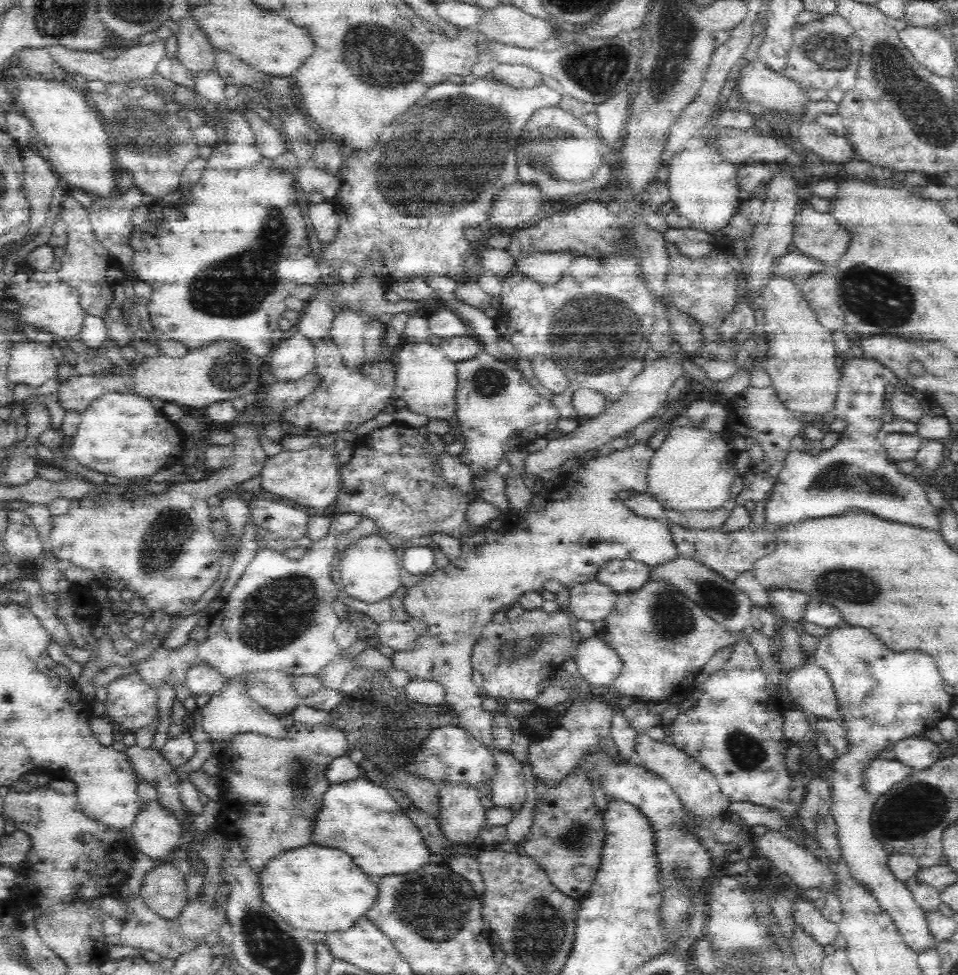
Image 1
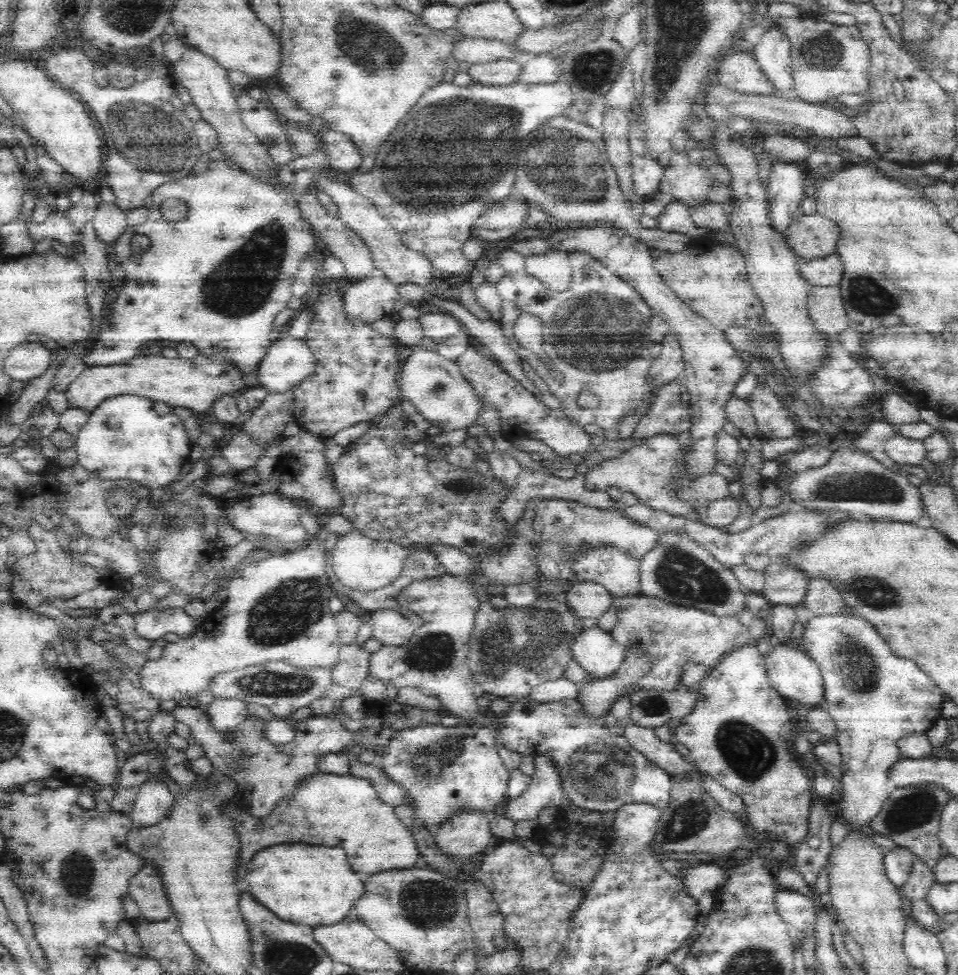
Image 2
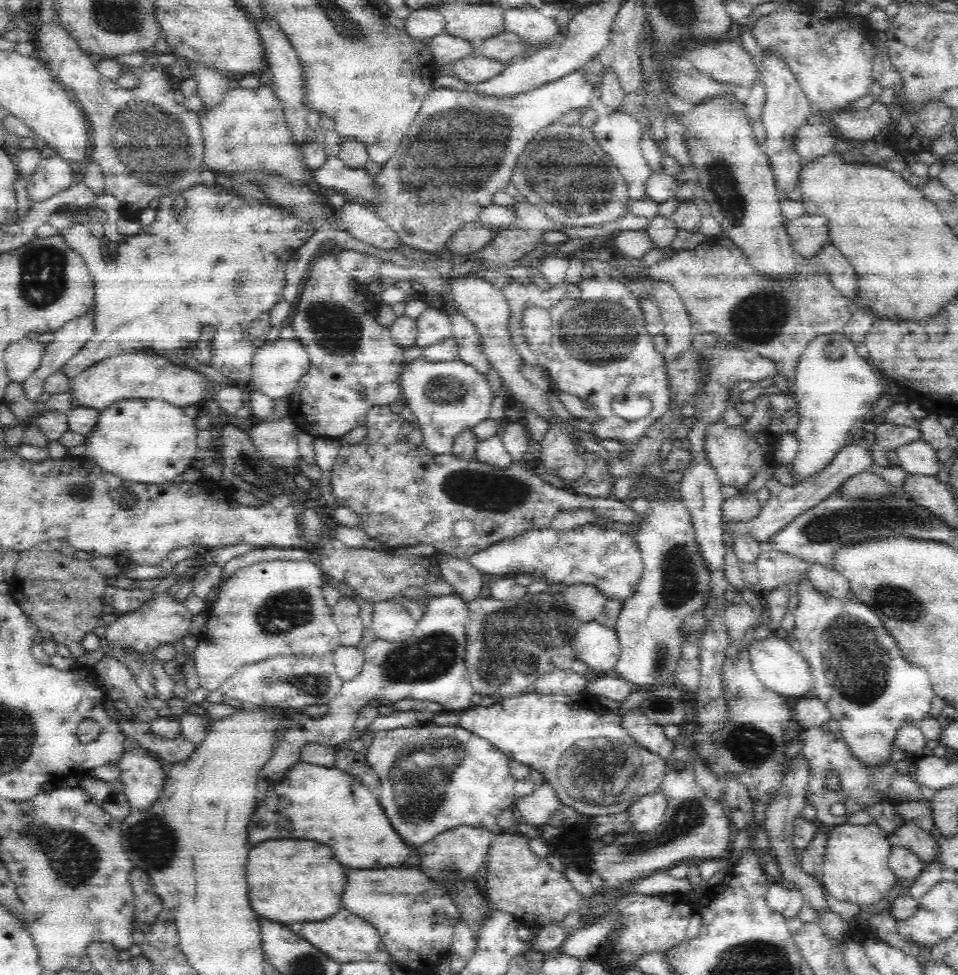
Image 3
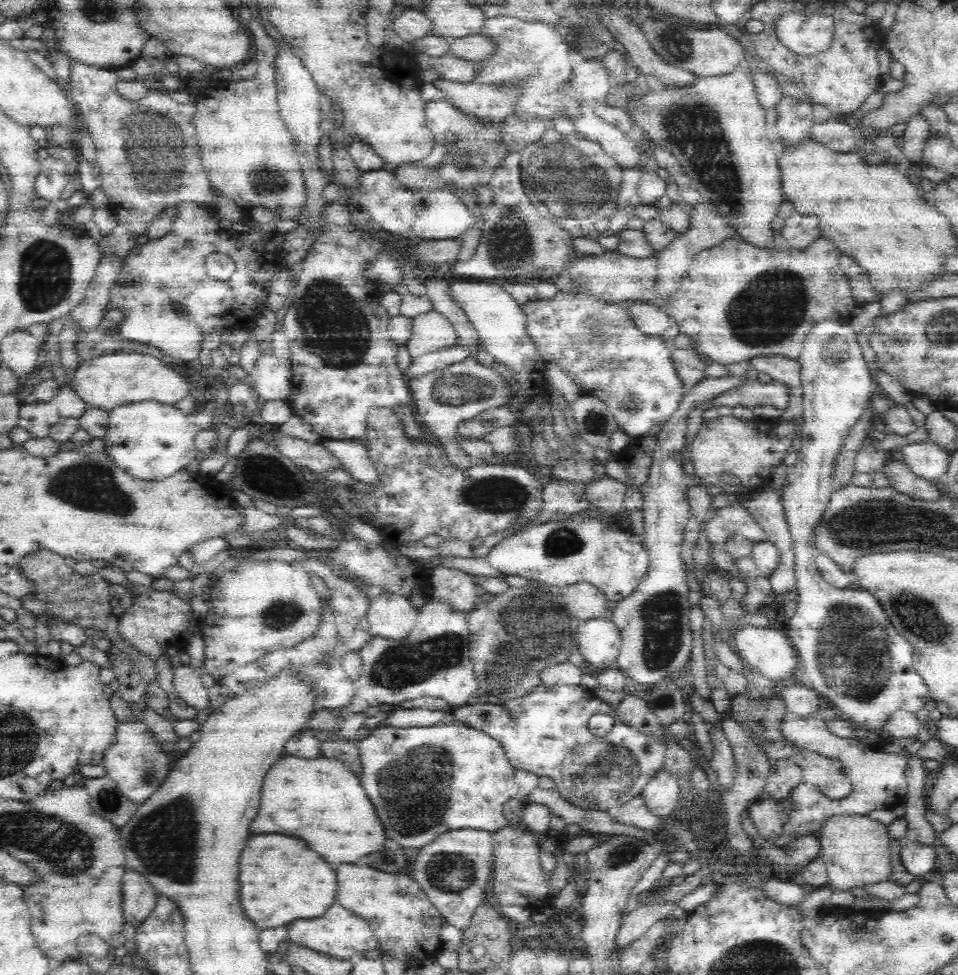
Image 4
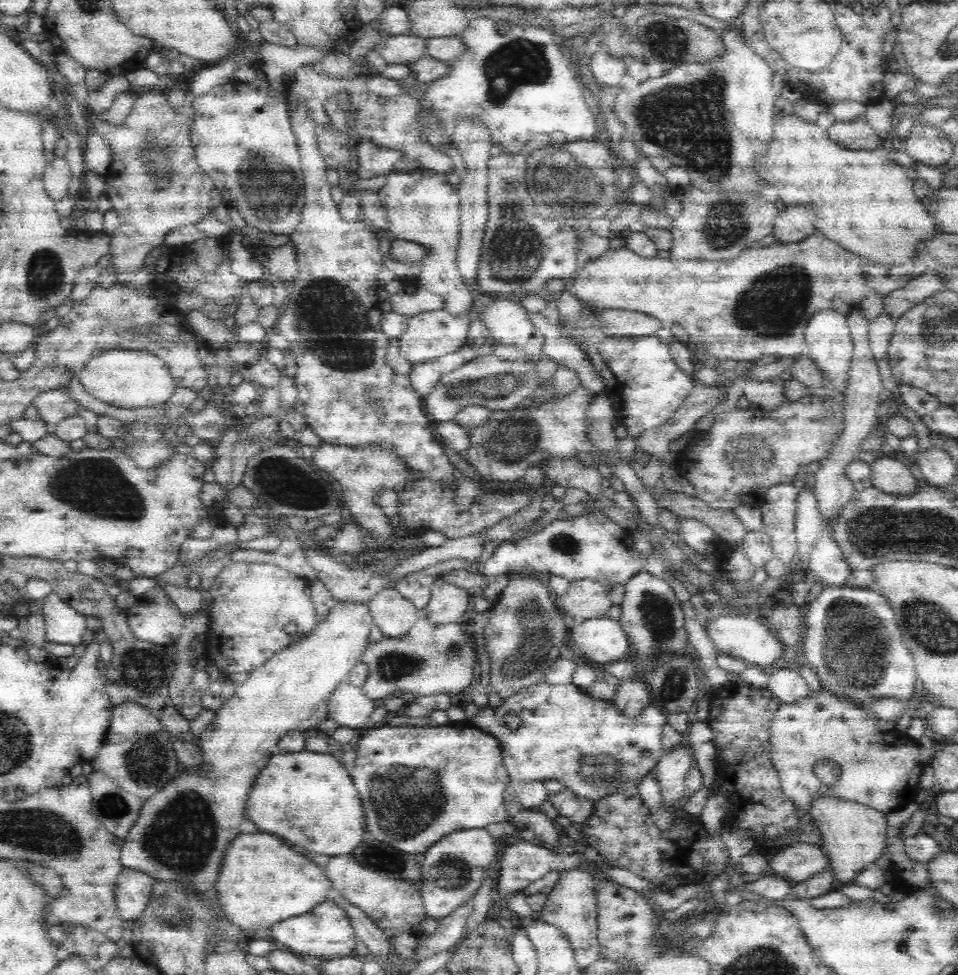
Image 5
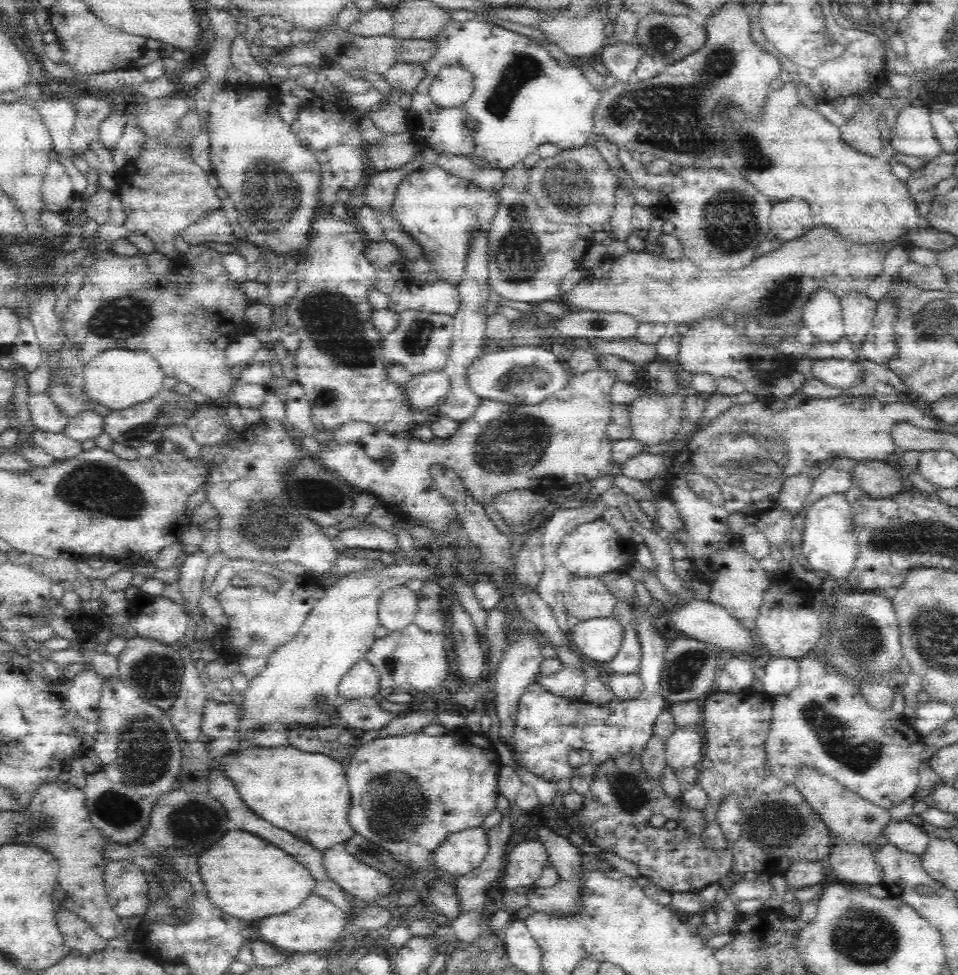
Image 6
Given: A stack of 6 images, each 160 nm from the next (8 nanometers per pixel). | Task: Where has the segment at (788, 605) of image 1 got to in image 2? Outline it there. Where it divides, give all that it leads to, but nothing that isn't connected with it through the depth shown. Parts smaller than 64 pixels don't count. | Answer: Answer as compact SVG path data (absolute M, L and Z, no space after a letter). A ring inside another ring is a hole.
M770 558L764 568L763 591L760 593L770 604L788 604L792 608L803 603L809 578L792 561Z

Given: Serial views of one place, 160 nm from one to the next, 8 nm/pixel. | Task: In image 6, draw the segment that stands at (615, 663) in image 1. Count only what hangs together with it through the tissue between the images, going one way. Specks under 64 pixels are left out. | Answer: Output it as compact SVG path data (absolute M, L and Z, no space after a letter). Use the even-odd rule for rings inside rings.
M594 617L579 621L570 632L574 648L590 662L610 662L623 639L623 627L613 617Z

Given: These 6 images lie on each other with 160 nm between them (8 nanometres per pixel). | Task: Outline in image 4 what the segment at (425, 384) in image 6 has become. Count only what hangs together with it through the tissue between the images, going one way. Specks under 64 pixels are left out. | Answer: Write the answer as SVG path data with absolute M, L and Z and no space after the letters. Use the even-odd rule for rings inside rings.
M454 345L417 358L412 358L412 365L405 372L408 380L420 379L432 372L443 370L448 366L463 362L469 352L462 345Z

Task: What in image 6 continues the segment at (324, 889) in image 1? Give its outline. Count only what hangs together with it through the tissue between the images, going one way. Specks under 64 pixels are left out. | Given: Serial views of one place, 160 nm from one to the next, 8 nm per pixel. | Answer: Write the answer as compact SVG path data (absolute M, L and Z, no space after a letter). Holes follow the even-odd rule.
M228 830L212 846L208 846L206 850L198 853L197 865L210 903L216 908L220 908L224 915L240 920L249 929L254 922L262 920L262 916L274 916L274 914L278 915L298 908L306 897L310 896L310 893L314 893L315 880L304 866L300 866L284 850L264 842L262 838L258 838L250 832L242 832L242 830Z

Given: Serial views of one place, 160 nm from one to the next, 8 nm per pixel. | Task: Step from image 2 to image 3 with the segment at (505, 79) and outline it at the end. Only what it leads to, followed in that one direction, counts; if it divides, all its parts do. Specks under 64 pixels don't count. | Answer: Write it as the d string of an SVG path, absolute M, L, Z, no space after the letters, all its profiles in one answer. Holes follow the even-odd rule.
M468 55L452 63L452 74L455 78L464 80L469 85L475 85L489 78L494 78L504 68L506 68L505 63L483 56Z

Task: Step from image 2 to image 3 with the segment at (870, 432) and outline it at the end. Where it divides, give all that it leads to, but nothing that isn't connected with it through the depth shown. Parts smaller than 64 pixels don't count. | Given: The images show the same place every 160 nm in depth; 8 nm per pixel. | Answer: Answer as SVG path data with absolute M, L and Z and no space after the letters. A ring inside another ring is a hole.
M849 445L844 447L837 456L832 460L830 466L824 468L818 476L810 478L808 482L802 482L802 484L796 484L794 486L784 486L778 482L774 477L770 478L766 483L766 486L770 489L770 498L763 505L760 514L748 522L728 522L723 523L723 536L751 536L758 542L769 544L772 540L772 536L776 536L778 532L782 532L788 524L794 522L797 516L800 516L803 512L814 508L815 504L822 502L827 496L840 490L850 478L854 478L857 474L869 471L873 462L869 455L869 448L859 445Z

